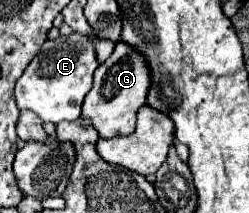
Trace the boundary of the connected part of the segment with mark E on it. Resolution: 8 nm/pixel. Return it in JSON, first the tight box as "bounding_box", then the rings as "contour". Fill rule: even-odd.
{"bounding_box":[16,33,100,121],"contour":[[[70,33],[68,37],[58,37],[46,41],[32,63],[26,67],[22,77],[16,81],[16,103],[20,109],[34,111],[42,121],[74,121],[80,117],[80,107],[86,93],[92,89],[92,75],[100,61],[94,49],[94,37],[82,33]]]}

